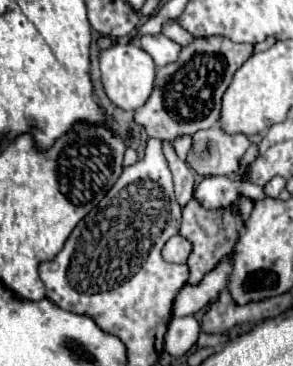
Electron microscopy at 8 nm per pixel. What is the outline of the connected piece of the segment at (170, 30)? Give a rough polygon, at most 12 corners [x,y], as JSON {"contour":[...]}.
{"contour":[[168,19],[162,25],[162,33],[178,45],[192,41],[190,33]]}

